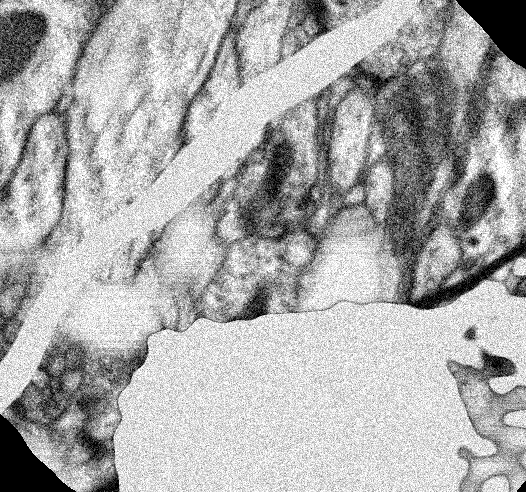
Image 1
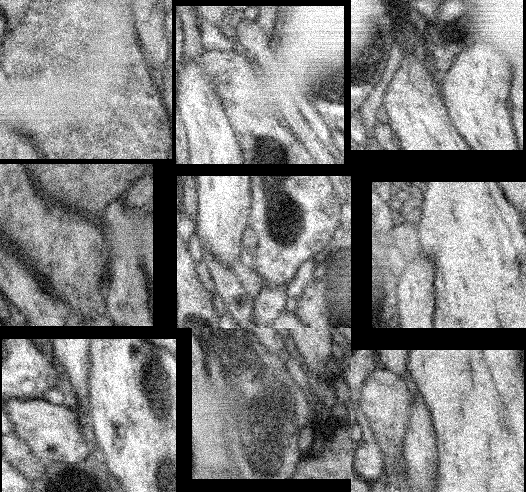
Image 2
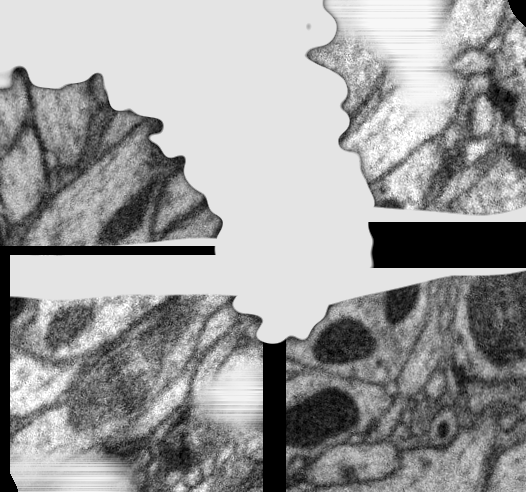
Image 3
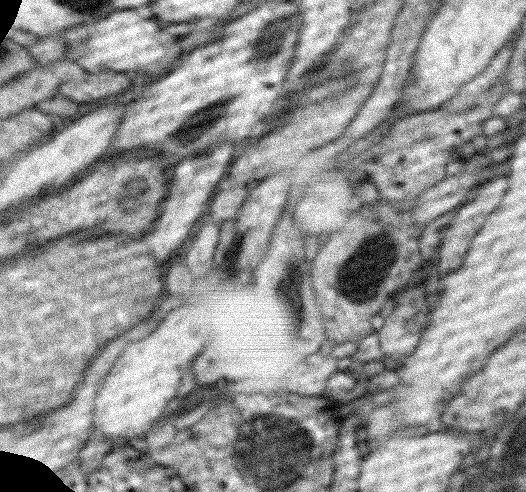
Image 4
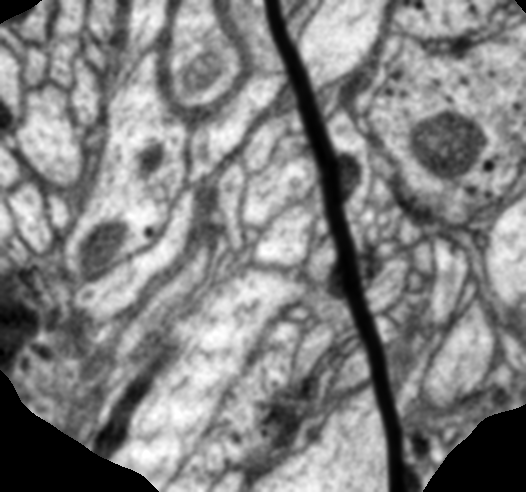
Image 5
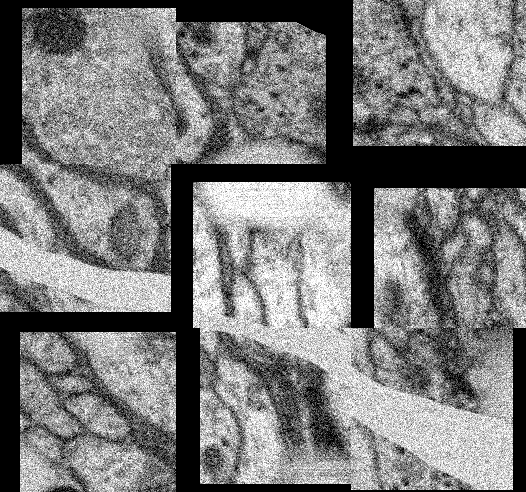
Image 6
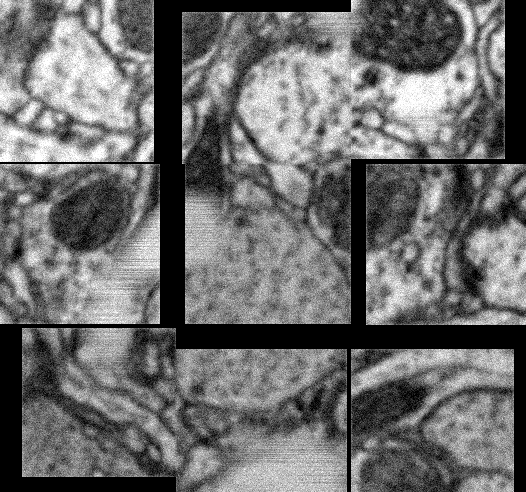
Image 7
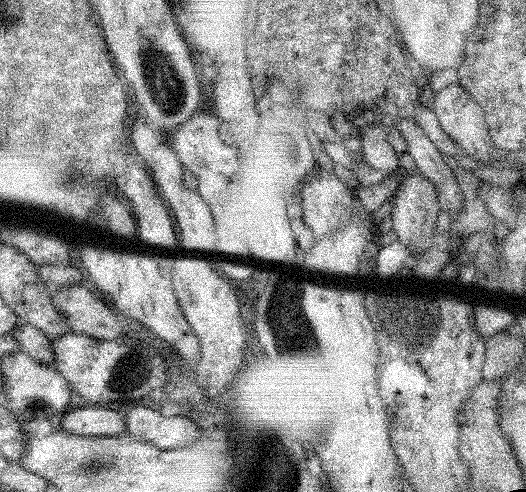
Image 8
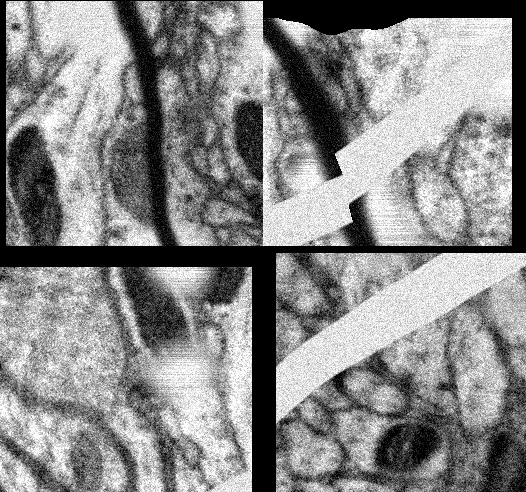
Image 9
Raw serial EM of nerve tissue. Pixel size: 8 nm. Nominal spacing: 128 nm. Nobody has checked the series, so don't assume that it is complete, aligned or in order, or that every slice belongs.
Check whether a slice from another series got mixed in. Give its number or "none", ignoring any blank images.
7

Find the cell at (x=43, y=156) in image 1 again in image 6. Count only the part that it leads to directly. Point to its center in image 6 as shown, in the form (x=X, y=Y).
(x=470, y=14)

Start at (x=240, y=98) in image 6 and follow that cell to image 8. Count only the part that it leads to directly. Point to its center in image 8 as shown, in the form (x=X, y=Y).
(x=320, y=24)

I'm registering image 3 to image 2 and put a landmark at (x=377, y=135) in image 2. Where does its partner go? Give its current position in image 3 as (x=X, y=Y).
(x=442, y=398)

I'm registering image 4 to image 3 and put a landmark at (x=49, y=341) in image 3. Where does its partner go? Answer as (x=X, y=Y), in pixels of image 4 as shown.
(x=297, y=3)

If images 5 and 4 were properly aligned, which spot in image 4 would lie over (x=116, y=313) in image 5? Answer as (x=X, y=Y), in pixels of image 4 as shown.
(x=325, y=52)

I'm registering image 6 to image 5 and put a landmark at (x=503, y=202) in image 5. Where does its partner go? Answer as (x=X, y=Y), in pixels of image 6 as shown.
(x=426, y=68)

